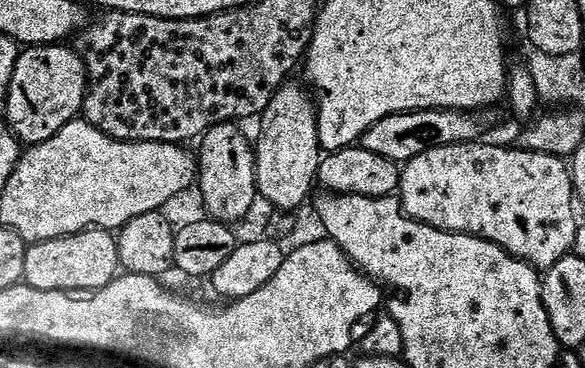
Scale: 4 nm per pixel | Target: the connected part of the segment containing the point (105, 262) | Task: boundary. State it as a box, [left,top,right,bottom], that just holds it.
[23,230,120,294]

